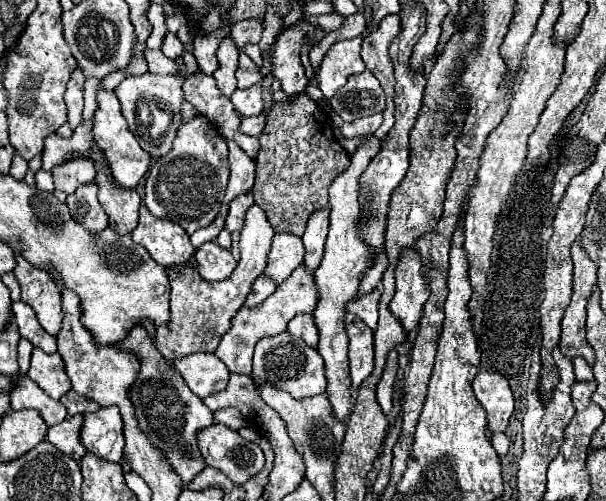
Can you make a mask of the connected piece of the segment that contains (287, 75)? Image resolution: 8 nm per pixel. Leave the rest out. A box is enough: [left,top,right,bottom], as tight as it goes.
[271,21,325,97]

